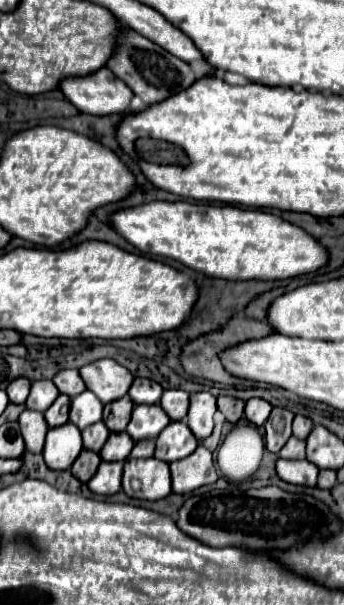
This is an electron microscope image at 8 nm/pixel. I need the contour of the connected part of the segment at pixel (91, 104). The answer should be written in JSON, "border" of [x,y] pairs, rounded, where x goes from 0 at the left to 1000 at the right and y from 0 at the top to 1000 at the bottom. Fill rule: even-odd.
{"border":[[[311,111],[253,127],[201,127],[177,134],[177,150],[235,187],[282,193],[363,187],[387,164],[387,150]]]}

